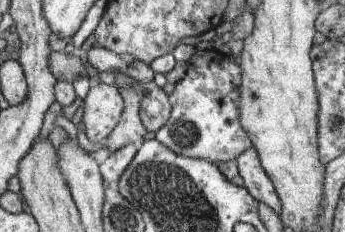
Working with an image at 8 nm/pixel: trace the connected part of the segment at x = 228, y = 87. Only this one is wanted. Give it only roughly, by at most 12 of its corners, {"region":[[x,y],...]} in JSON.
{"region":[[216,49],[189,58],[156,138],[221,164],[254,146],[243,70]]}

